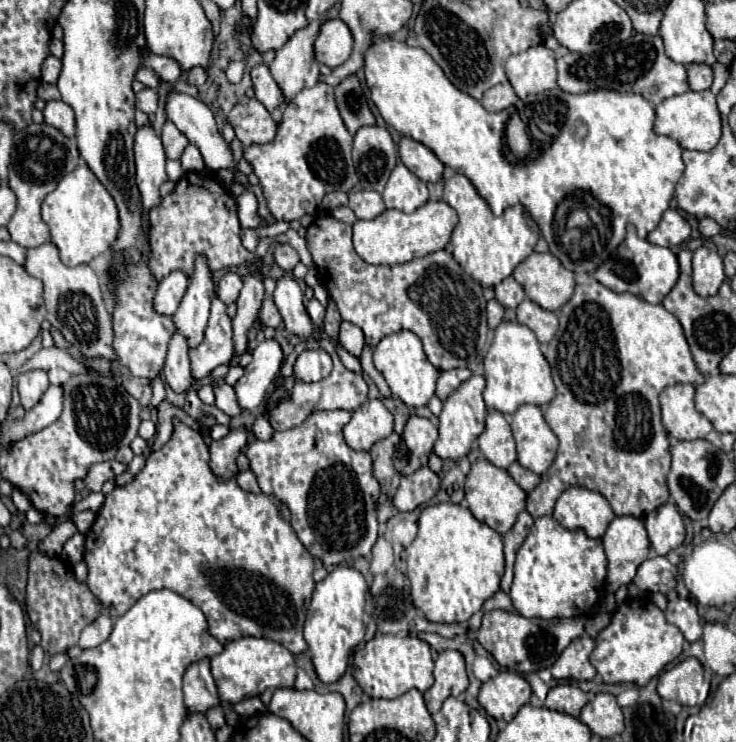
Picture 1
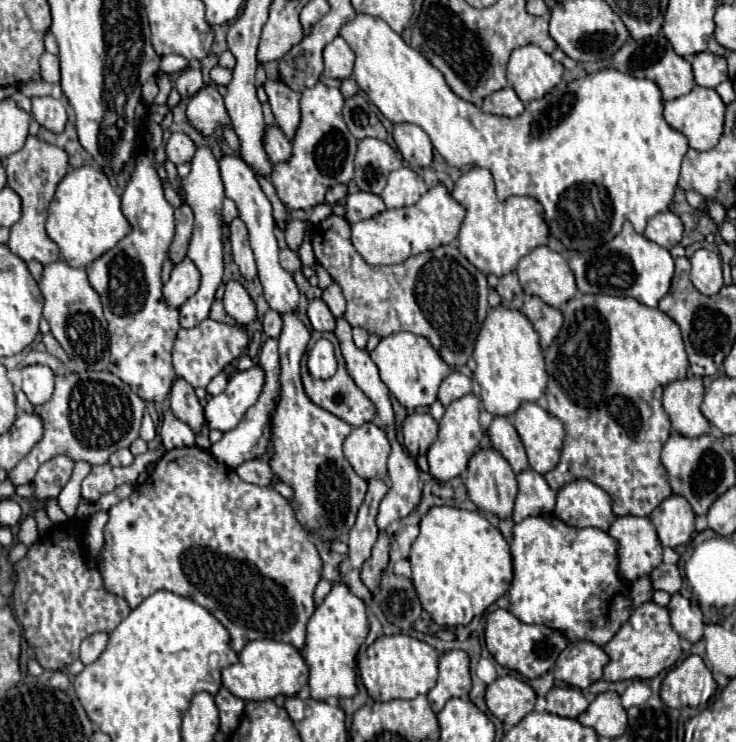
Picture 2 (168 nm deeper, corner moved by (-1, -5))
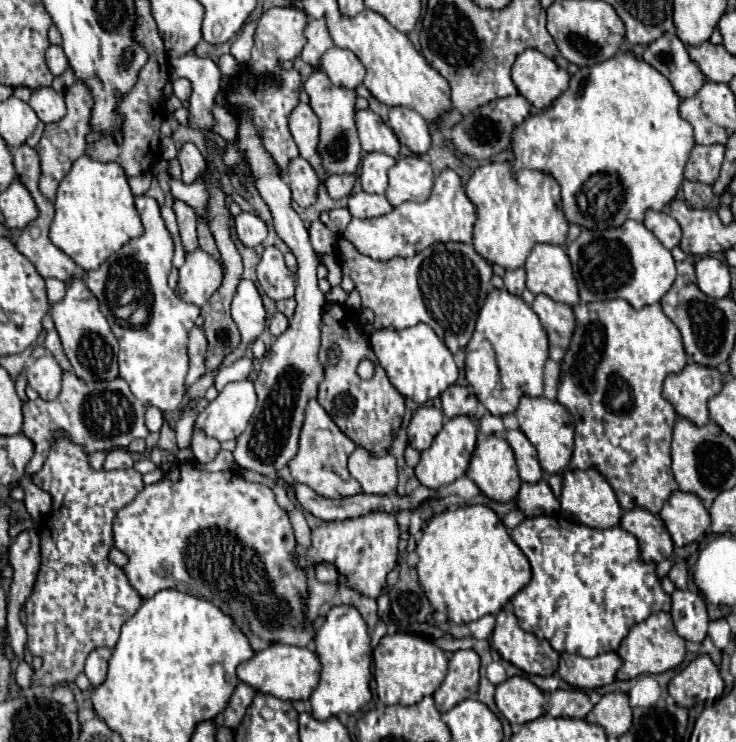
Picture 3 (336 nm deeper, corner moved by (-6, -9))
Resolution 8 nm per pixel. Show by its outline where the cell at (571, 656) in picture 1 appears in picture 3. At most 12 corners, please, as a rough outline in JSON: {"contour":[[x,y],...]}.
{"contour":[[562,652],[558,672],[574,688],[616,680],[622,658]]}

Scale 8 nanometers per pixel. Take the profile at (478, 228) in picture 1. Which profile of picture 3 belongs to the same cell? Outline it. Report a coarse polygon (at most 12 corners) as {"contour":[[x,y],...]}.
{"contour":[[512,162],[474,170],[474,248],[524,266],[534,244],[566,244],[560,184]]}

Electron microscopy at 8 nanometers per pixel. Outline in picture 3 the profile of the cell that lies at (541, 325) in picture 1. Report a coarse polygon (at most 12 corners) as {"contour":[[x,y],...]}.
{"contour":[[538,294],[532,310],[562,362],[576,328],[572,308]]}

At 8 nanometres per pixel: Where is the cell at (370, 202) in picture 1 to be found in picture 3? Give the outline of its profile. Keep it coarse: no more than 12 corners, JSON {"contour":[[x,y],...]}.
{"contour":[[350,194],[348,210],[354,218],[388,214],[392,204],[384,194]]}

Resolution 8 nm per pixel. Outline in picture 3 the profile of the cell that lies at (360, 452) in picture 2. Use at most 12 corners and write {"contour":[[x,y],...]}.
{"contour":[[358,446],[348,470],[366,494],[392,494],[398,470],[390,452]]}

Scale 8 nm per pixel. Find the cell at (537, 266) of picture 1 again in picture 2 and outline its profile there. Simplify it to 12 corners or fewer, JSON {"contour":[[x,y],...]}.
{"contour":[[547,246],[523,256],[525,294],[561,308],[577,292],[567,258]]}

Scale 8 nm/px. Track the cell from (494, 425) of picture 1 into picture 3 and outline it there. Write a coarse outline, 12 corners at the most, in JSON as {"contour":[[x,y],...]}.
{"contour":[[508,430],[522,482],[544,478],[536,448],[520,430]]}

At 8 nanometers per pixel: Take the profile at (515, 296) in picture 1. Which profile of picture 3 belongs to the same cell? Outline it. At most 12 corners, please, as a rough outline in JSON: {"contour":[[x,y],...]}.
{"contour":[[524,268],[506,270],[504,286],[522,296],[526,288]]}

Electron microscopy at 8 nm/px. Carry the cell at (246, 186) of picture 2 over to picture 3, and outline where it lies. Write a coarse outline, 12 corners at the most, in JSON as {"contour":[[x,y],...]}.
{"contour":[[266,248],[258,282],[272,300],[294,296],[294,274],[278,248]]}

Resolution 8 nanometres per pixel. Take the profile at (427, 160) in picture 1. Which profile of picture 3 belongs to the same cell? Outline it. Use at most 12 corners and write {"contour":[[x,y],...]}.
{"contour":[[394,106],[388,124],[414,154],[430,148],[426,120],[412,108]]}

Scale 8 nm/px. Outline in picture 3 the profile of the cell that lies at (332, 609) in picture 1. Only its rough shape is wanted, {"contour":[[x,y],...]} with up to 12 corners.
{"contour":[[354,606],[316,632],[322,662],[310,714],[328,720],[370,698],[370,634]]}

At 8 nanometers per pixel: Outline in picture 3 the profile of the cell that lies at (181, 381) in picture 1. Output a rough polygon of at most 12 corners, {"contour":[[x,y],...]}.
{"contour":[[192,434],[192,450],[198,462],[206,464],[220,452],[220,442]]}

